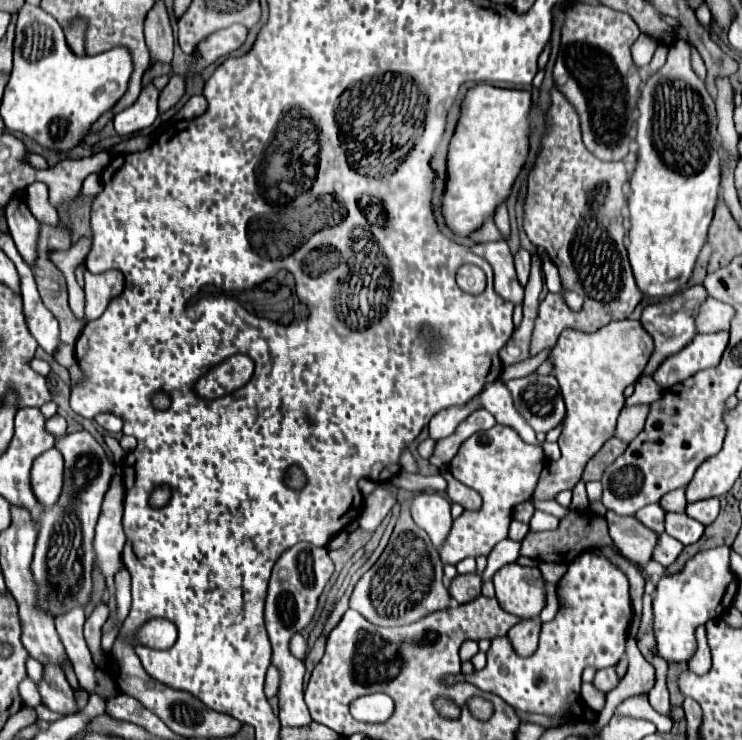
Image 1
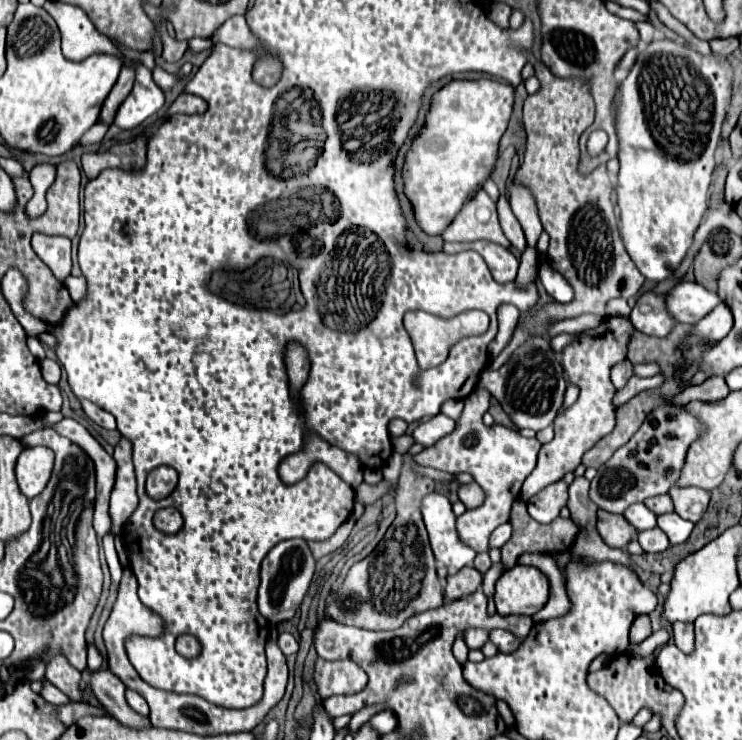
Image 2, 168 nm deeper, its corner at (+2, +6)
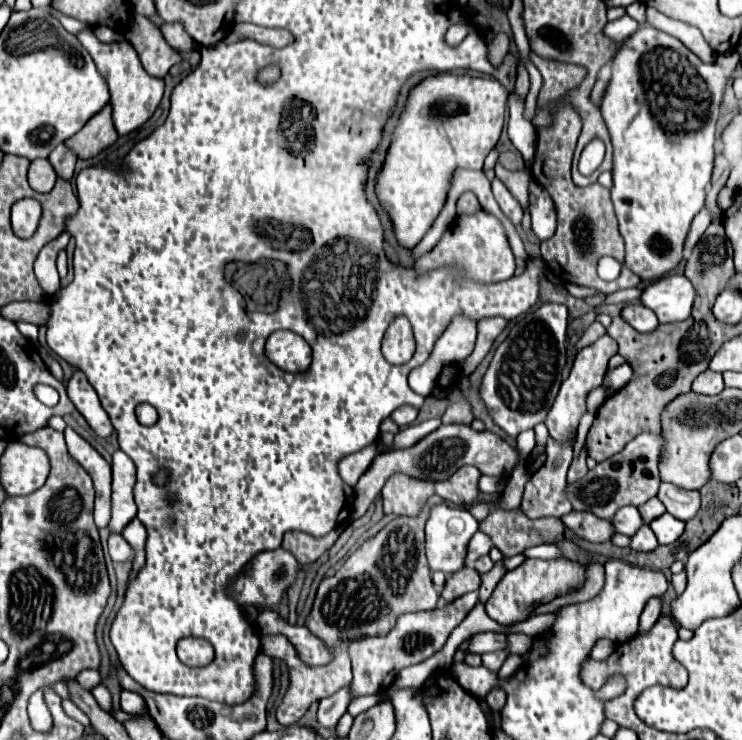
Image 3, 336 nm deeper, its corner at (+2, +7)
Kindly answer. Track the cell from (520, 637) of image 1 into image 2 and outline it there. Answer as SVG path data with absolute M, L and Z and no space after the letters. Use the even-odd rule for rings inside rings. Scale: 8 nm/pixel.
M494 629L494 633L492 633L492 643L498 647L498 651L502 651L502 653L512 653L512 651L516 651L520 645L522 645L522 641L524 639L520 639L520 637L516 637L514 633L510 633L510 631L506 631L506 629Z

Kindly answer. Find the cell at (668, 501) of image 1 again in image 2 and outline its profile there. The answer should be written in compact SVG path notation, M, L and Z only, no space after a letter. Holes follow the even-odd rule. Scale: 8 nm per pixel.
M658 495L658 497L650 497L644 501L644 505L654 511L656 515L664 515L664 513L672 513L674 511L674 503L670 499L670 495Z

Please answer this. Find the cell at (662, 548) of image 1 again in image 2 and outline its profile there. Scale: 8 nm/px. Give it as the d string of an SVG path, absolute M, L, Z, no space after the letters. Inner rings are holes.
M654 527L648 531L640 531L638 533L638 543L642 545L642 549L646 553L662 553L670 547L670 541L666 537L666 533L662 533L662 529Z

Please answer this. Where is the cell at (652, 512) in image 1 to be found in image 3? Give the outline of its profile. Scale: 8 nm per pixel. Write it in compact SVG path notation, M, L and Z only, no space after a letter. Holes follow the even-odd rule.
M620 508L614 518L610 520L614 524L614 530L620 532L620 534L626 534L626 536L632 536L632 532L636 532L640 526L642 526L642 518L638 514L636 508Z

